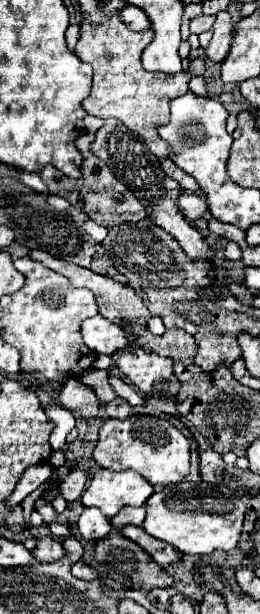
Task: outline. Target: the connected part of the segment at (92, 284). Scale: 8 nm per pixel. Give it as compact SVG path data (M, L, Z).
M30 251L30 257L36 259L36 261L40 261L42 265L46 265L48 269L52 269L52 271L56 271L56 273L68 277L74 287L86 287L86 289L94 291L94 295L96 295L96 299L98 299L100 315L104 315L106 319L110 319L110 321L114 321L116 325L120 325L126 333L144 333L144 331L148 331L148 319L152 317L152 313L150 313L148 307L144 305L142 297L140 297L132 287L128 287L128 283L114 281L114 279L108 277L108 275L98 275L98 273L88 271L88 269L84 269L84 267L76 267L76 265L72 265L72 263L64 263L62 259L56 259L56 257L52 257L52 255L44 253L44 251Z

